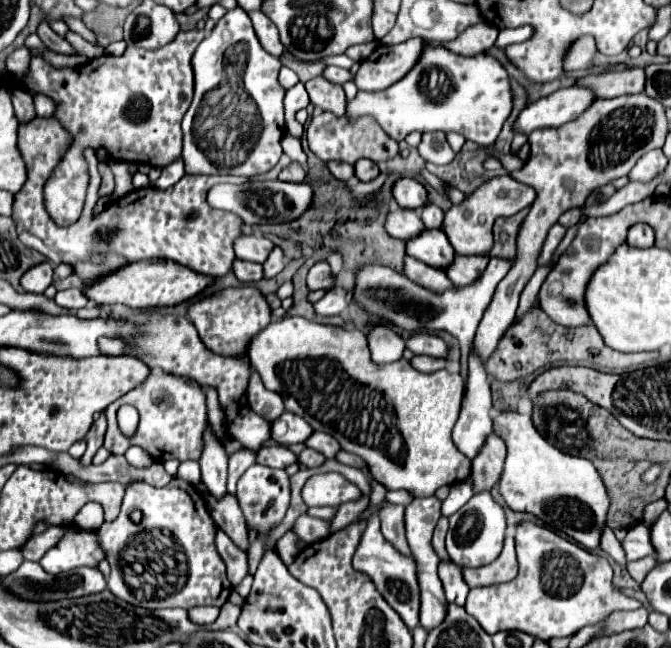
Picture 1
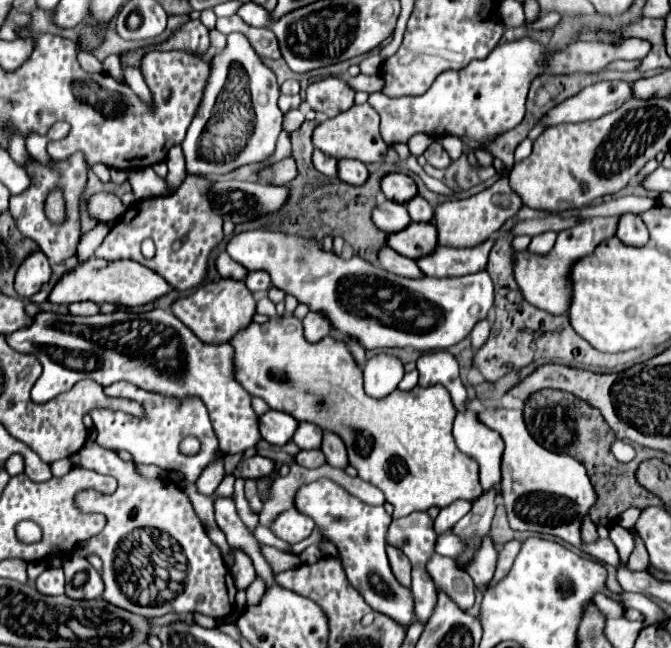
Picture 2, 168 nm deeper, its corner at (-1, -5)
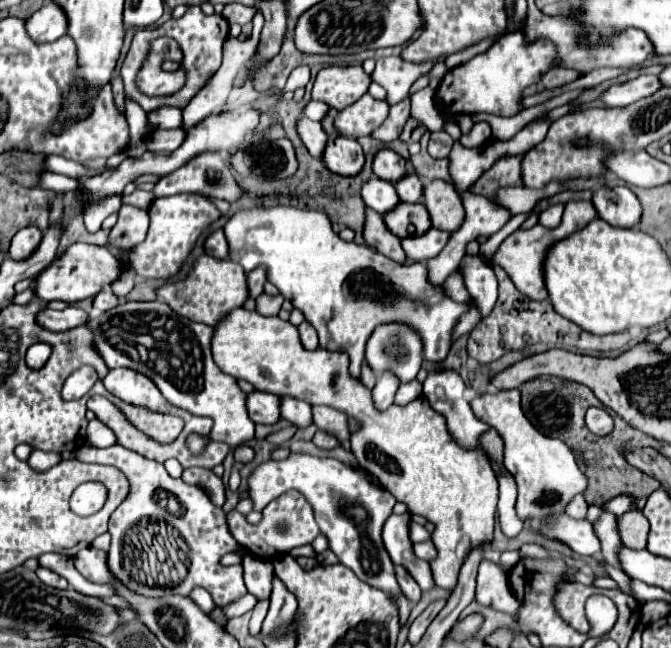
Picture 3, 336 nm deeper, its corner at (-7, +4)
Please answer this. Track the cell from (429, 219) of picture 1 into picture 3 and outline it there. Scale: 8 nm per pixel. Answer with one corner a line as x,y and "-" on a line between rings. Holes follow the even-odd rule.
408,170
408,174
406,174
402,180
394,182
394,188
396,188
396,194
400,196
402,202
416,204
416,202
420,202
420,198
422,198
422,182
420,182
420,178
416,176
414,170

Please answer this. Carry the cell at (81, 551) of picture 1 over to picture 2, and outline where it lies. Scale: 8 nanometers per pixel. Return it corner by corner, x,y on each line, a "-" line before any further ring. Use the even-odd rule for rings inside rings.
48,567
38,579
36,579
36,589
44,595
62,595
64,587
64,571
62,567

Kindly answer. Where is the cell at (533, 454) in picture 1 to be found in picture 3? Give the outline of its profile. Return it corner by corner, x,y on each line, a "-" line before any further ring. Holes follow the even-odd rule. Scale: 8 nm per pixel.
500,390
496,394
482,394
476,396
470,402
474,414
478,420
486,422
488,426
492,426
502,442
504,442
504,466
506,470
514,476
516,486
518,486
518,502
516,502
516,512
520,516
520,520
544,520
550,514
558,514
564,512
566,504
576,496
582,494
586,490
586,476
580,472
574,452
560,440
560,438
548,438
544,434
540,434
524,416
522,408
520,408
520,392
518,390

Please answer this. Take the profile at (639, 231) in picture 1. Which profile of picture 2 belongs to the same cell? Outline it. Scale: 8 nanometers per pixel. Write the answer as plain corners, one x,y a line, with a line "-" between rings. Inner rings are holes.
624,213
620,217
616,237
624,245
632,245
632,247
644,247
648,243
648,239
650,239
644,221
638,215
634,215
634,213

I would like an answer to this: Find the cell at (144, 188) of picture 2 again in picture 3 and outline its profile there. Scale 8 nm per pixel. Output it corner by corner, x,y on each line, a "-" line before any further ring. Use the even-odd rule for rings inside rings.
202,152
202,154
194,156
190,162
186,162
186,166
180,166
172,174
166,174
154,186
154,196
156,198
180,194
180,192
198,192
202,196
214,196
214,198
222,198
222,200
228,200
228,202
234,202
236,198
242,196
242,190
238,188
236,180
232,178
232,172
226,166
226,162
222,160
220,152

